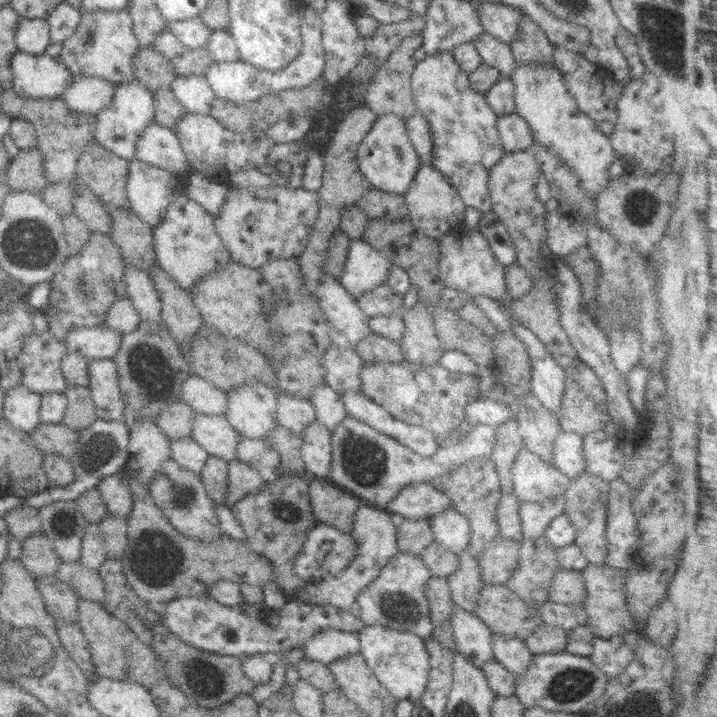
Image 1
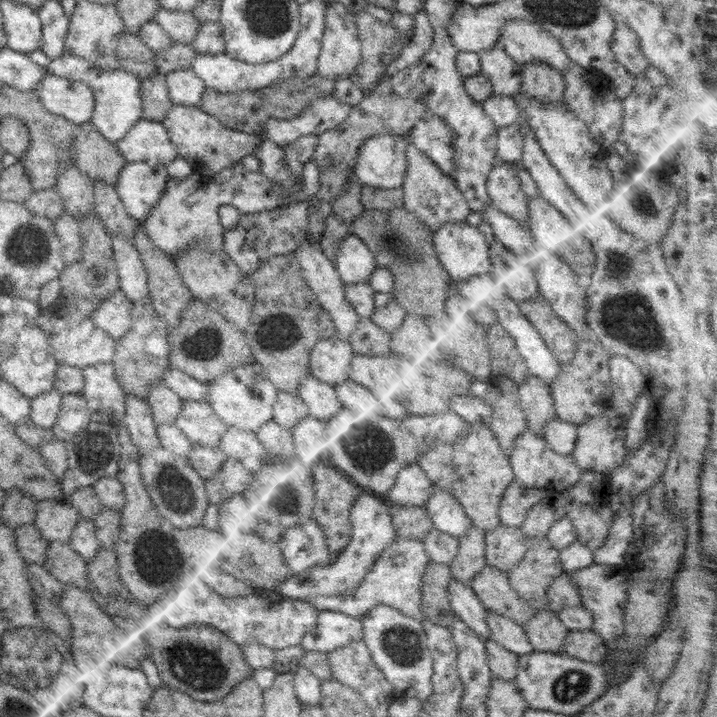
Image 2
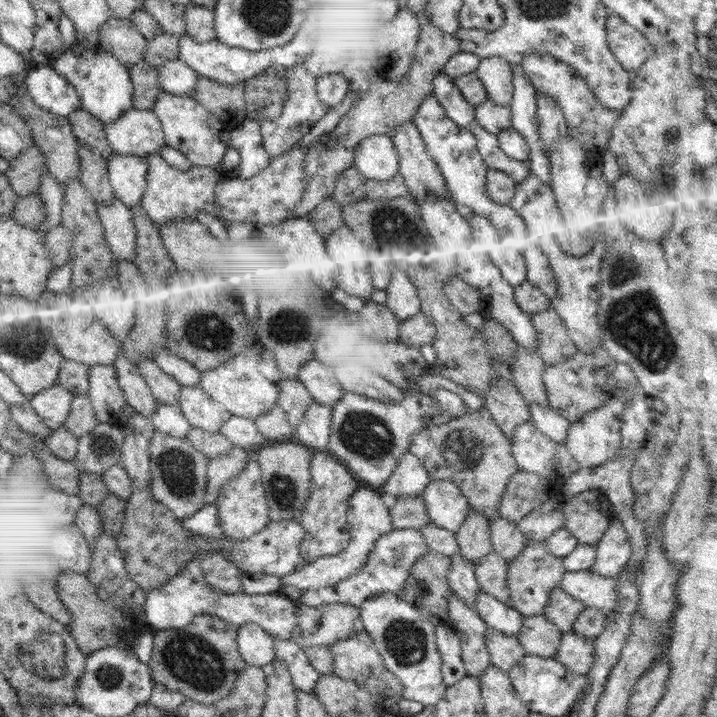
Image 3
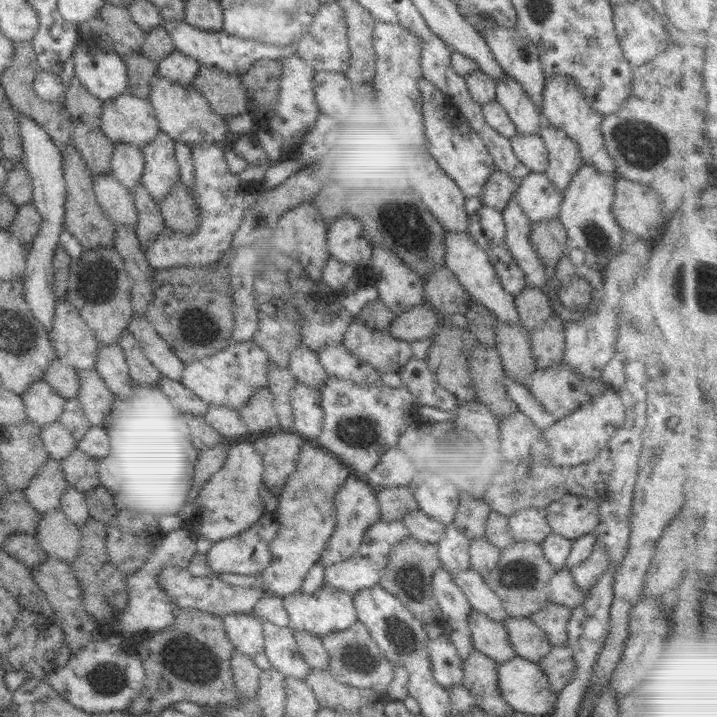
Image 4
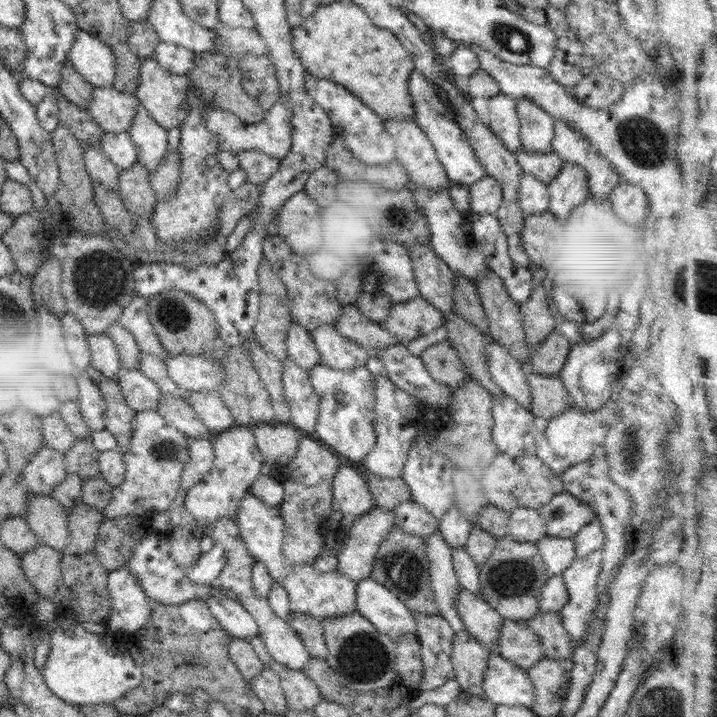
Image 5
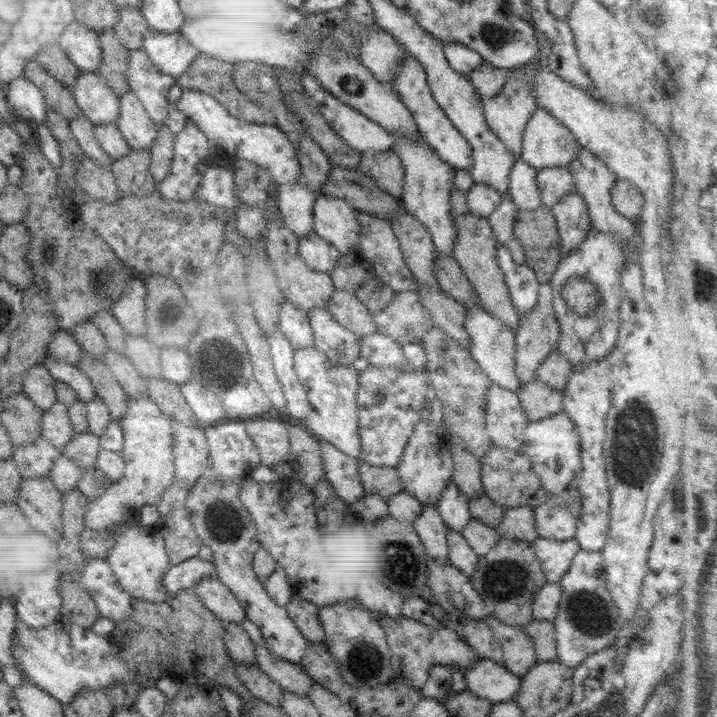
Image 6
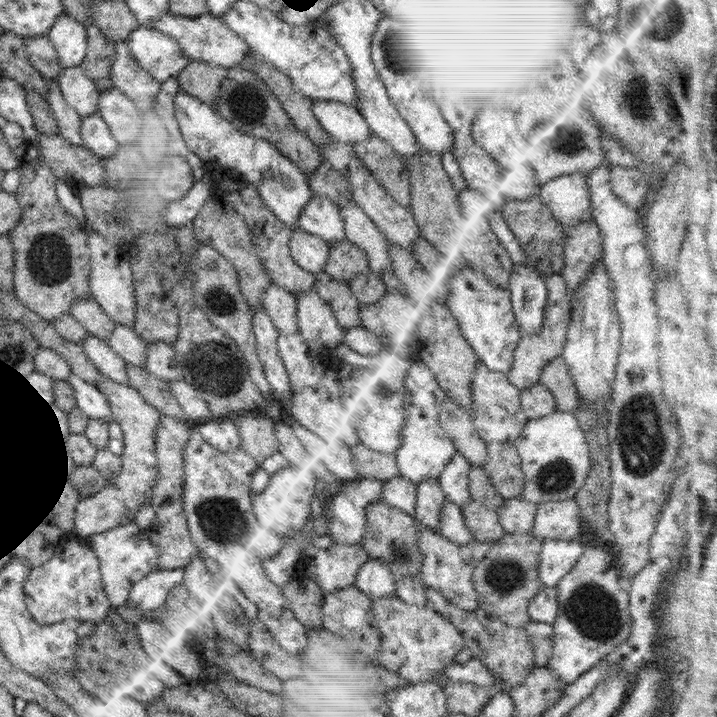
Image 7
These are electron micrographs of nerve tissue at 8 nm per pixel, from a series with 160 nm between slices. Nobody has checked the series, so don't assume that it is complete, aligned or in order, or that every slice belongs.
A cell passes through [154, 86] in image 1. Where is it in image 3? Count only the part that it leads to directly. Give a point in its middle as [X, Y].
[120, 38]

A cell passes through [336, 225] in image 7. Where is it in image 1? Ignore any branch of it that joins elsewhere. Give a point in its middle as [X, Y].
[365, 269]

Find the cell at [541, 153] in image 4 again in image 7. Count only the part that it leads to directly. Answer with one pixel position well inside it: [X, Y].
[567, 196]

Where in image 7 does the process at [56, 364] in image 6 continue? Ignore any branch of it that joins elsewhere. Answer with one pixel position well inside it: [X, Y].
[92, 402]

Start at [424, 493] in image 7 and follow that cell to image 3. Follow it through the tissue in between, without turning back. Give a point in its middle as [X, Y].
[471, 629]

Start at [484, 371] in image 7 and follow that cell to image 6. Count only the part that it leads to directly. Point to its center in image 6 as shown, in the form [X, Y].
[506, 419]

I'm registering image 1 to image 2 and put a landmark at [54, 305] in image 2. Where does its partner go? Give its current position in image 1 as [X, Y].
[57, 302]

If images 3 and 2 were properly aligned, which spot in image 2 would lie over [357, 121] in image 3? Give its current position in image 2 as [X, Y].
[360, 123]

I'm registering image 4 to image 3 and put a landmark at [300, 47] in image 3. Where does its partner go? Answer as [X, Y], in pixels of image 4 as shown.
[306, 46]

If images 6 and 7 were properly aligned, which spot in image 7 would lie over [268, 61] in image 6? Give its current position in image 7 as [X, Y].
[264, 66]

